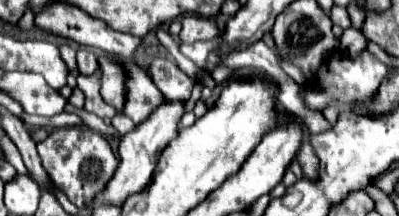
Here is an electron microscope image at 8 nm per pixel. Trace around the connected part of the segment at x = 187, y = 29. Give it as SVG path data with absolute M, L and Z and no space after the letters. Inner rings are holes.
M186 16L182 20L182 32L180 40L186 44L192 44L196 40L210 40L218 36L218 26L210 18L200 18L200 16Z

